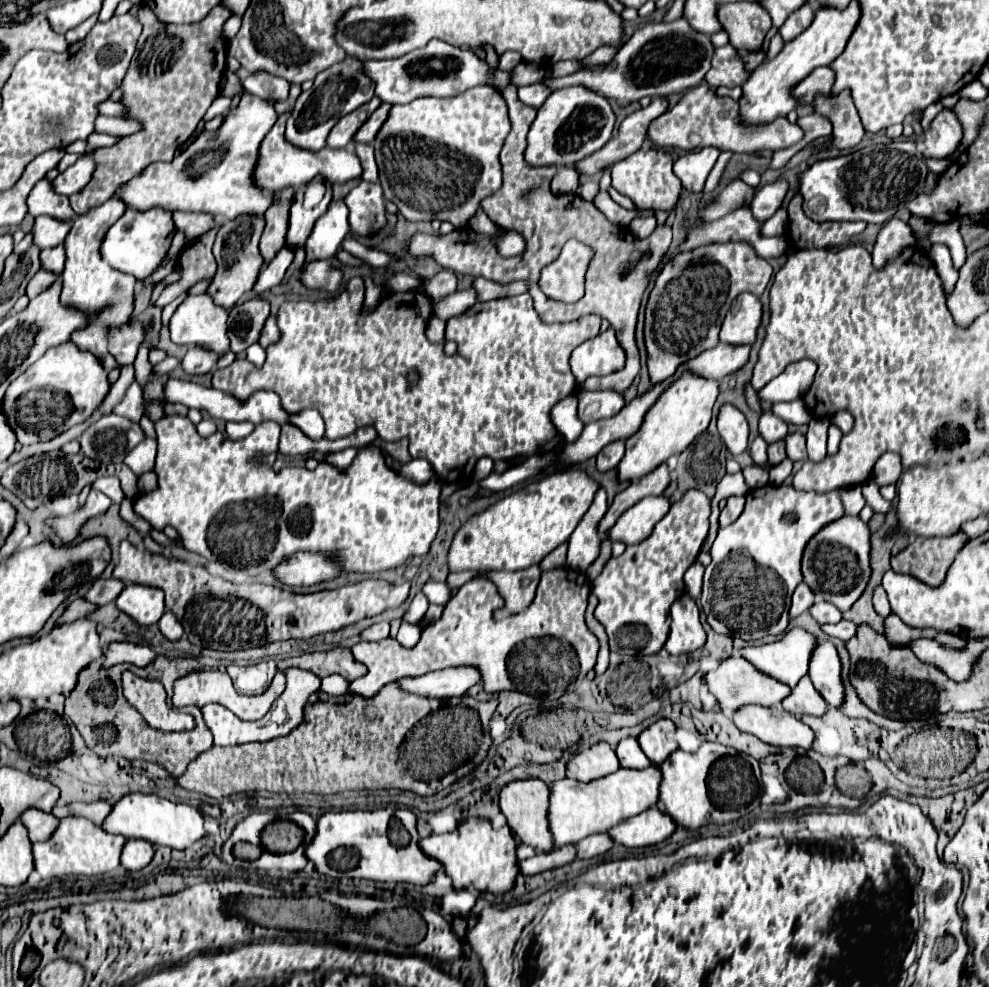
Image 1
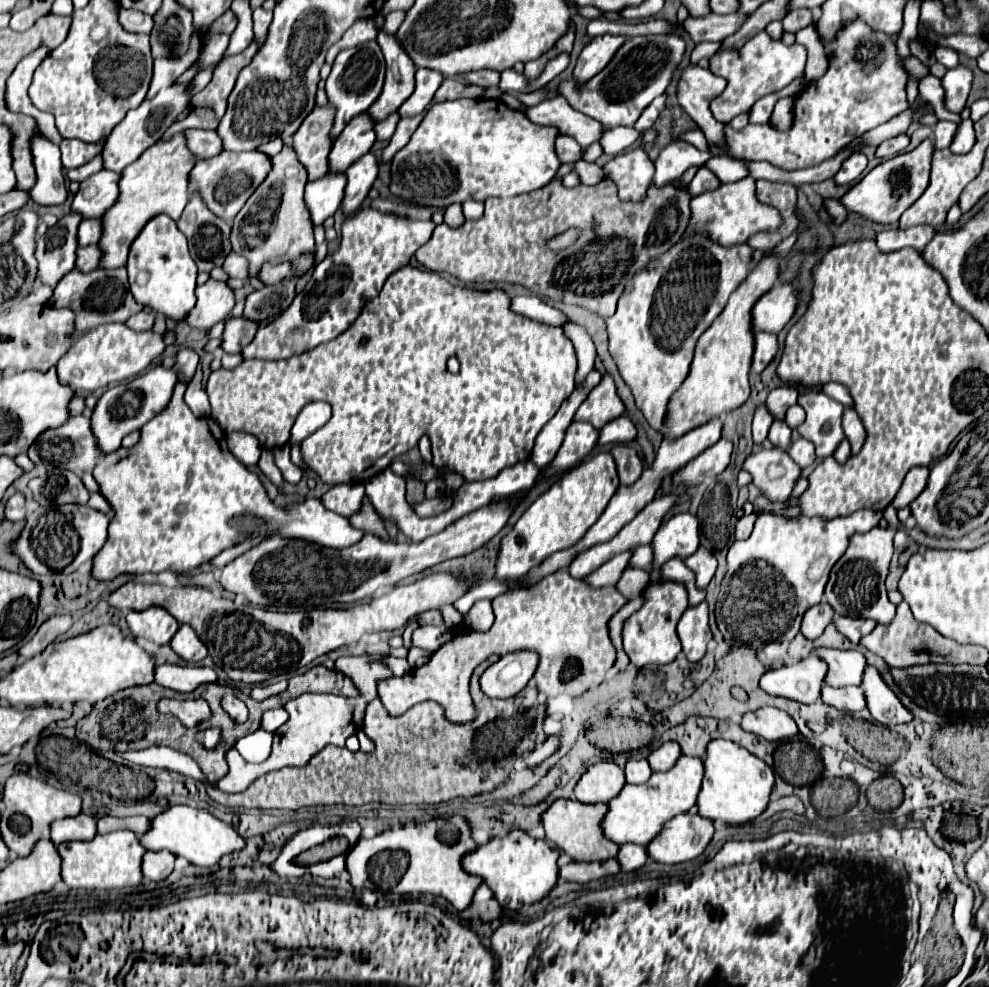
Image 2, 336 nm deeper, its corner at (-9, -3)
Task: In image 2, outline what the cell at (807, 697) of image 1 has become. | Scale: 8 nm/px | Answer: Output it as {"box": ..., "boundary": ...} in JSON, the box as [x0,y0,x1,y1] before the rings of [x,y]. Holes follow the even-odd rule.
{"box":[821,685,867,711],"boundary":[[[825,685],[821,691],[821,699],[827,705],[833,705],[843,711],[861,711],[867,707],[865,693],[861,687],[831,687]]]}

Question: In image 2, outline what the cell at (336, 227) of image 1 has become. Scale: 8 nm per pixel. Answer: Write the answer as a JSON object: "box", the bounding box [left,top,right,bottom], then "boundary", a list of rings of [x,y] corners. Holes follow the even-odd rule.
{"box":[343,153,379,215],"boundary":[[[365,153],[345,173],[347,173],[347,187],[345,187],[343,209],[345,209],[347,215],[351,215],[361,207],[361,203],[367,197],[373,181],[377,179],[379,161],[377,161],[375,155]]]}

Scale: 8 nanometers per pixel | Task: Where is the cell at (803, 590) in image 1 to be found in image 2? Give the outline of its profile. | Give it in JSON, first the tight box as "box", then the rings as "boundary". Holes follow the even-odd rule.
{"box":[801,601,833,639],"boundary":[[[821,601],[817,607],[811,607],[805,615],[803,615],[803,625],[801,625],[801,633],[807,639],[817,639],[825,627],[831,623],[833,619],[833,609],[829,607],[829,603]]]}

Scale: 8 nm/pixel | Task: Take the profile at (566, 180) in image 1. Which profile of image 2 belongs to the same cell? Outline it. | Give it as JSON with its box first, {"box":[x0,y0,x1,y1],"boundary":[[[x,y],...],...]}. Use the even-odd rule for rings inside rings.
{"box":[391,99,561,207],"boundary":[[[455,99],[433,105],[411,141],[393,157],[391,193],[403,201],[449,207],[465,199],[515,197],[545,187],[561,167],[553,153],[555,127],[529,123],[501,99]]]}

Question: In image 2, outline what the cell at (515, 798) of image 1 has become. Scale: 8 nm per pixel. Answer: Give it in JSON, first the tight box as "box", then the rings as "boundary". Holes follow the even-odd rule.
{"box":[543,799,619,861],"boundary":[[[557,799],[543,813],[543,825],[545,825],[547,839],[551,839],[557,845],[557,849],[567,853],[573,861],[607,861],[607,859],[613,859],[619,851],[617,843],[609,841],[603,835],[603,827],[601,827],[601,821],[603,821],[607,811],[609,811],[607,803],[585,805],[585,803],[577,803],[571,799]]]}

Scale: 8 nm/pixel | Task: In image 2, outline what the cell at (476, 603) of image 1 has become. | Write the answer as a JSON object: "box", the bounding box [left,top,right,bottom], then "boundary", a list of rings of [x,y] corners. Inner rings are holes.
{"box":[377,569,627,723],"boundary":[[[561,569],[547,575],[529,591],[509,591],[509,595],[495,597],[495,623],[487,633],[455,629],[453,641],[435,651],[427,665],[413,669],[403,677],[381,681],[377,685],[381,703],[389,715],[401,715],[417,703],[435,701],[445,709],[445,719],[449,723],[471,723],[477,717],[477,709],[469,695],[469,679],[475,667],[489,655],[505,655],[519,649],[533,649],[541,655],[539,671],[533,677],[541,693],[553,697],[557,691],[565,691],[567,695],[577,697],[589,687],[599,685],[613,667],[617,651],[609,639],[607,623],[625,603],[627,599],[615,587],[591,587],[585,581],[573,579],[567,569]],[[569,659],[577,659],[581,671],[573,679],[563,679],[565,663],[569,663]]]}

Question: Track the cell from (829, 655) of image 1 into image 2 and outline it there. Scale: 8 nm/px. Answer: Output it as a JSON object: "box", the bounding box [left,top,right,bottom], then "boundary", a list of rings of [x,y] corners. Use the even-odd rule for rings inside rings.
{"box":[861,667,913,727],"boundary":[[[869,667],[869,671],[865,671],[865,683],[861,687],[867,695],[867,707],[875,721],[893,727],[897,723],[909,723],[913,719],[913,713],[889,689],[875,667]]]}

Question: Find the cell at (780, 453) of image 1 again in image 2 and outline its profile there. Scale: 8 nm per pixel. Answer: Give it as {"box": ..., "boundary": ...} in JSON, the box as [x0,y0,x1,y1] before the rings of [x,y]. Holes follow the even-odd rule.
{"box":[769,419,791,449],"boundary":[[[775,419],[771,429],[769,429],[769,441],[775,445],[775,447],[781,447],[781,449],[789,449],[791,445],[791,429],[785,421],[781,419]]]}

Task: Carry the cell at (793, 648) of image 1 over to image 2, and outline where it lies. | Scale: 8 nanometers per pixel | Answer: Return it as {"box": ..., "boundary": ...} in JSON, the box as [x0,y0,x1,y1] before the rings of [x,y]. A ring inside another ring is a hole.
{"box":[815,649,867,687],"boundary":[[[817,649],[815,653],[821,655],[829,663],[829,679],[827,685],[833,687],[847,687],[847,685],[861,685],[863,673],[867,669],[867,659],[859,651],[839,651],[839,649]]]}

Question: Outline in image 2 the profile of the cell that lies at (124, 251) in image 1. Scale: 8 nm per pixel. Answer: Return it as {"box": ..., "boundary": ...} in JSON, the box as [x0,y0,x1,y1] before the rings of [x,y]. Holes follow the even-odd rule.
{"box":[127,215,197,321],"boundary":[[[159,215],[157,219],[151,219],[139,237],[133,241],[127,261],[129,271],[129,291],[133,293],[135,301],[143,307],[153,309],[155,313],[165,315],[173,321],[185,321],[189,311],[195,307],[195,279],[197,279],[197,265],[189,255],[187,239],[177,229],[175,221],[167,215]],[[141,271],[149,273],[149,279],[145,285],[137,285],[137,275]]]}

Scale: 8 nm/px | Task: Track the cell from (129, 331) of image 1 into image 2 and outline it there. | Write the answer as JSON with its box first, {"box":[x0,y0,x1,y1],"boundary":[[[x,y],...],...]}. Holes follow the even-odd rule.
{"box":[57,323,163,391],"boundary":[[[123,323],[99,325],[81,335],[79,341],[69,349],[69,355],[65,355],[61,363],[57,363],[57,377],[61,385],[71,387],[73,391],[97,391],[139,375],[155,357],[163,353],[163,349],[163,335],[155,331],[137,333],[129,331],[129,327],[125,327]]]}

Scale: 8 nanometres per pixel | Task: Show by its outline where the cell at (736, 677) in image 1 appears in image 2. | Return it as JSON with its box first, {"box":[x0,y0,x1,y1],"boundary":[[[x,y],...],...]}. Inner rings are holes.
{"box":[761,655,827,703],"boundary":[[[809,655],[807,659],[785,665],[781,669],[767,671],[761,677],[761,689],[769,695],[787,697],[799,703],[815,703],[821,697],[821,687],[827,675],[827,663],[819,655]]]}

